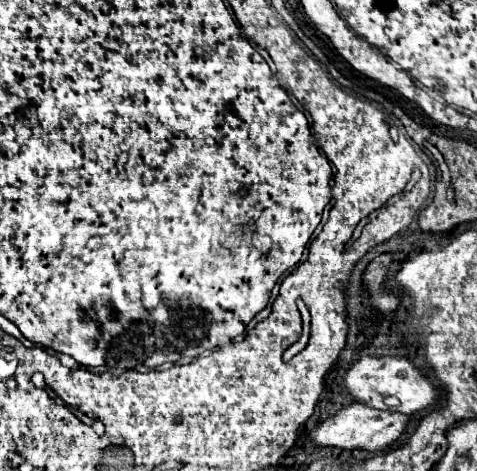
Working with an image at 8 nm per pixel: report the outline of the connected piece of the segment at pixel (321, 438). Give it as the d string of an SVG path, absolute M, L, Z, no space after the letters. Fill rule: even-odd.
M350 404L346 408L342 408L340 412L336 412L334 416L326 418L324 422L320 422L314 430L308 432L310 440L314 440L316 444L324 444L324 446L340 446L340 448L362 448L362 450L384 450L386 446L390 446L394 440L400 438L400 434L404 432L408 424L408 416L400 414L400 412L386 412L386 410L376 410L364 404Z

